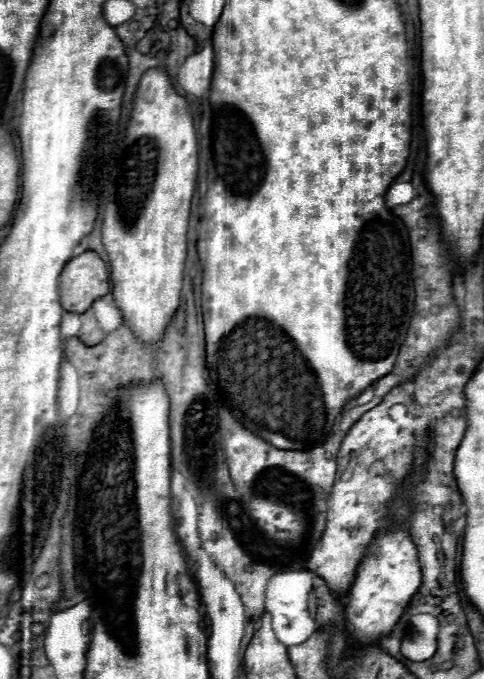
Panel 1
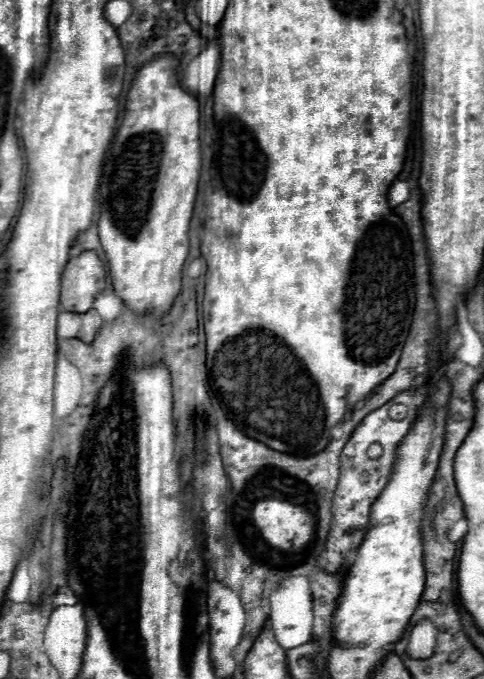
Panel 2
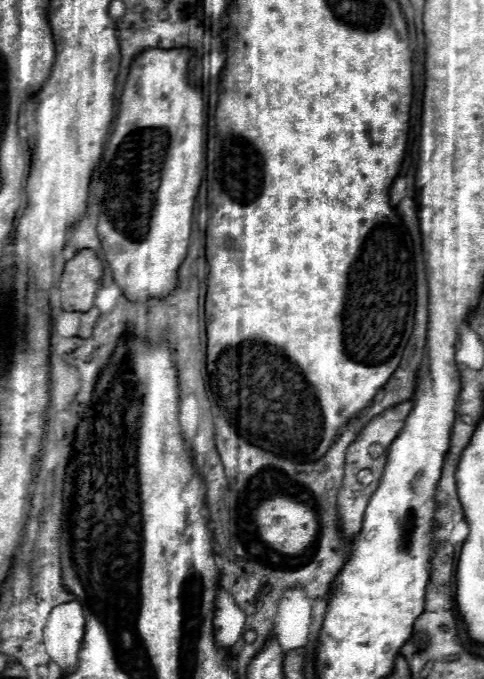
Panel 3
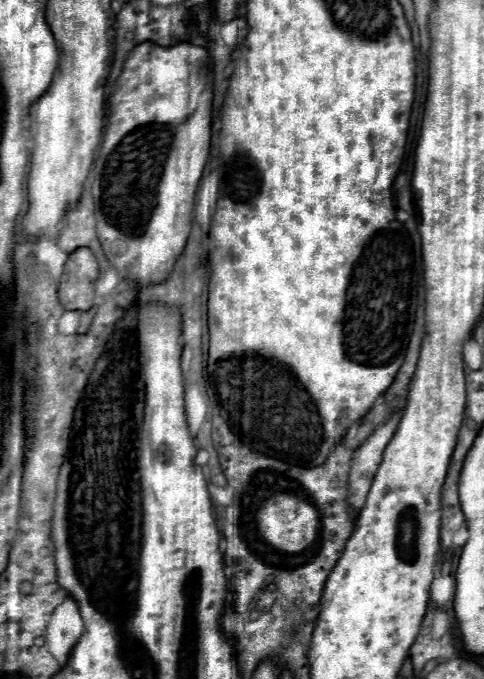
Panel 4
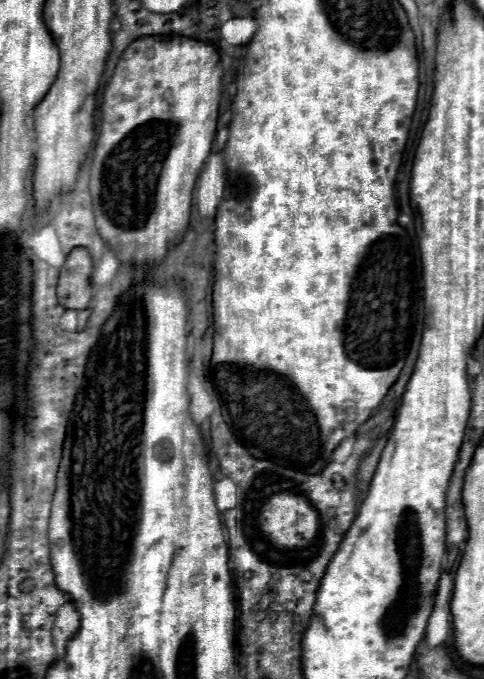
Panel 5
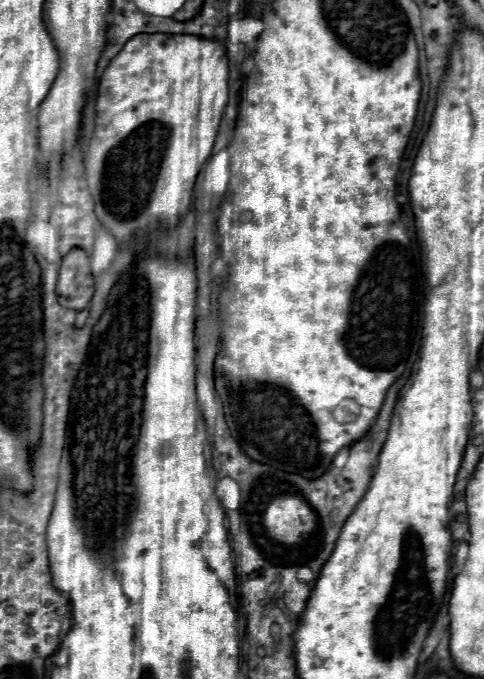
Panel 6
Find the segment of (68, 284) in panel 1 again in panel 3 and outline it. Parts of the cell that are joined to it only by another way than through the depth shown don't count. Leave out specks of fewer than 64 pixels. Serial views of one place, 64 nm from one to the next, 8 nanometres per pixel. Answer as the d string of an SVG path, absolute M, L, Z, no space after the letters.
M88 248L80 250L64 266L60 278L60 304L68 312L88 312L102 284L102 264Z

